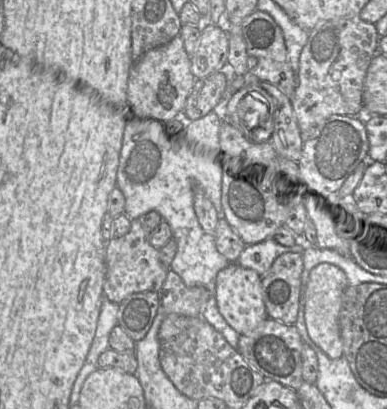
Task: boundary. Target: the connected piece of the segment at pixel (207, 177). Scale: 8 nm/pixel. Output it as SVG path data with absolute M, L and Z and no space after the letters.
M219 109L202 118L187 120L179 135L168 134L164 124L146 122L131 115L119 159L117 188L125 196L125 214L131 220L139 219L149 211L156 211L170 225L178 246L170 269L181 277L186 286L202 286L208 290L209 298L201 318L237 349L240 335L224 320L216 302L217 274L230 262L217 250L215 237L202 229L194 210L193 184L198 183L213 203L219 219L224 218L221 200L224 176L221 128Z

